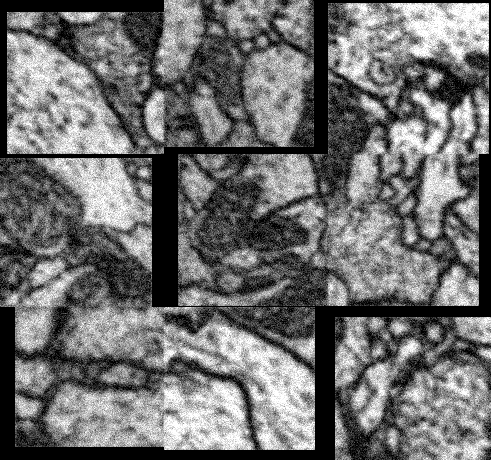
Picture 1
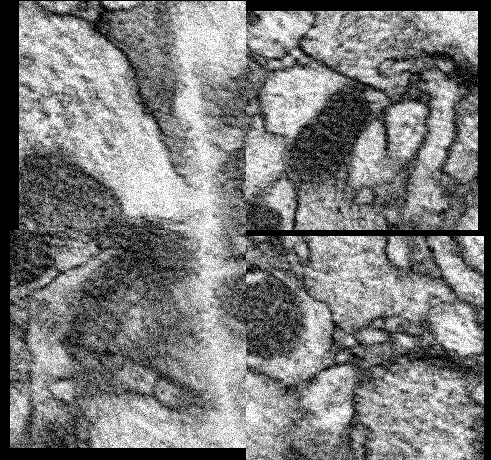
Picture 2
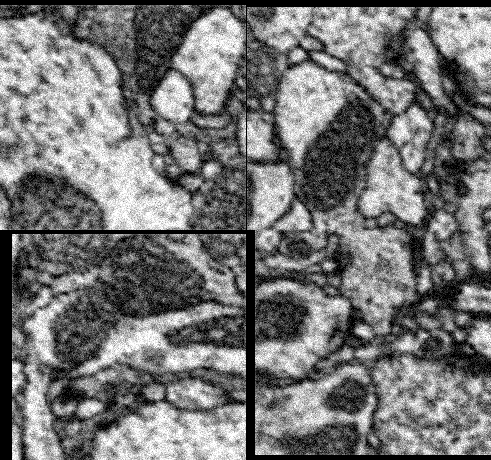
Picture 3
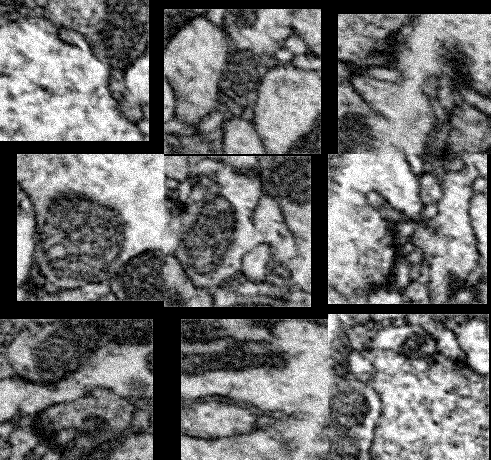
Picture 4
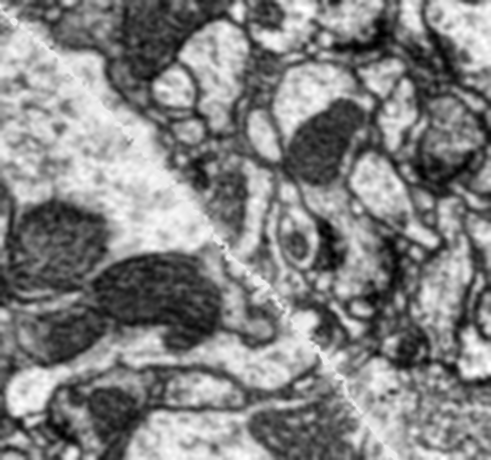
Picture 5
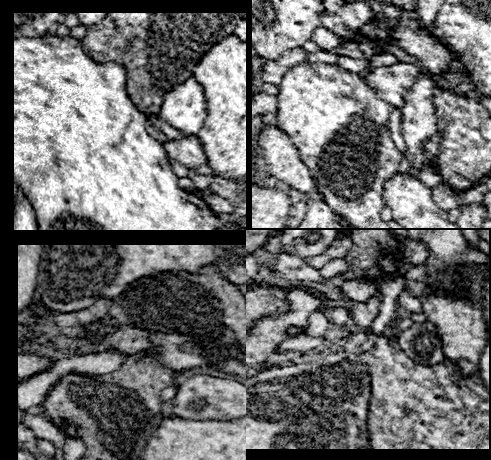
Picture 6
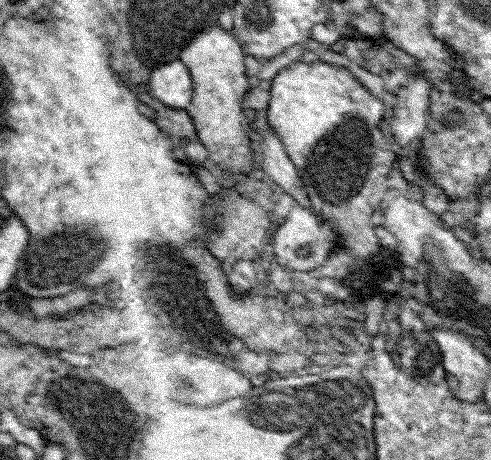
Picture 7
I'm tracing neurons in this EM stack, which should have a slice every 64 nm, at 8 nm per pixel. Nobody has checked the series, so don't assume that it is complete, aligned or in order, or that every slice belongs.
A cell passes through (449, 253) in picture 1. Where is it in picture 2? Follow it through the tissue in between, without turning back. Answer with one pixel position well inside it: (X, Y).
(428, 267)

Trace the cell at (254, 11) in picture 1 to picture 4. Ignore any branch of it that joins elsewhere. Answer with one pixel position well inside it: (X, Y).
(259, 16)

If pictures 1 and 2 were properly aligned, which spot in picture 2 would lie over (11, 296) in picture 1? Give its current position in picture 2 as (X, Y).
(45, 274)

